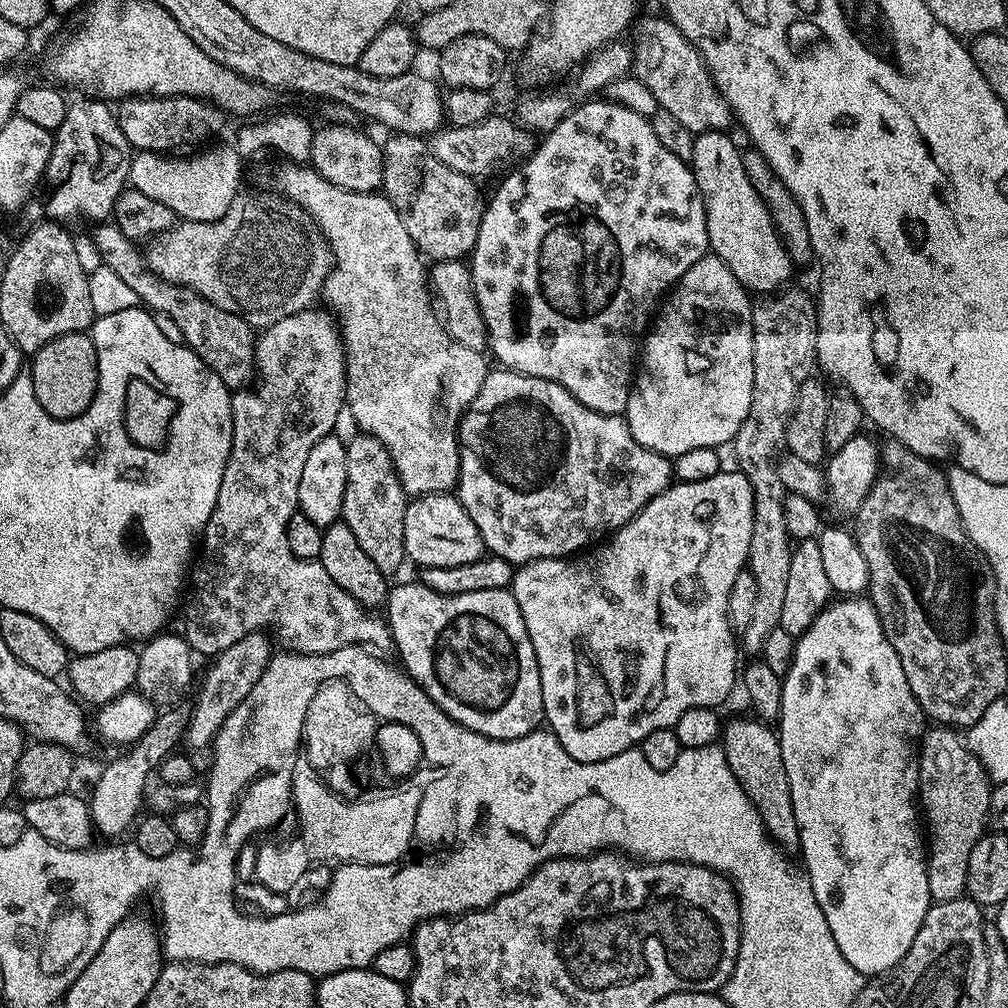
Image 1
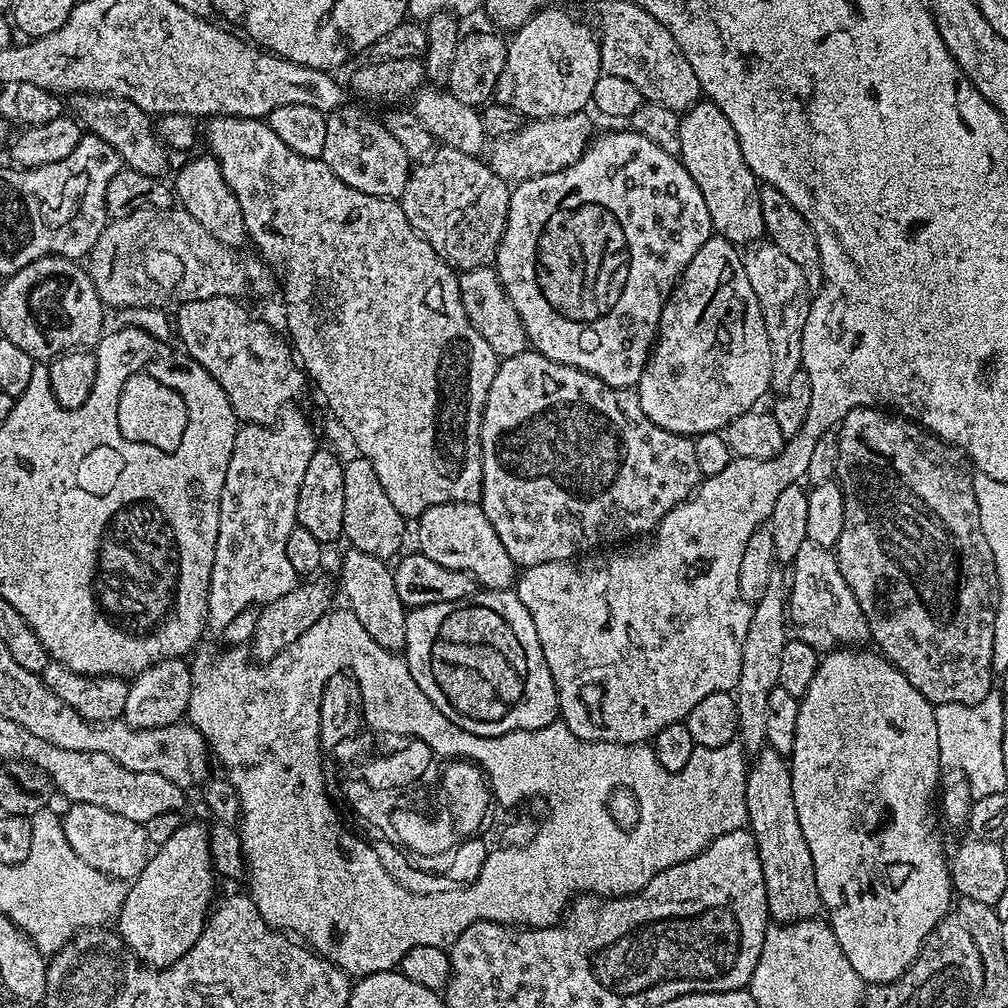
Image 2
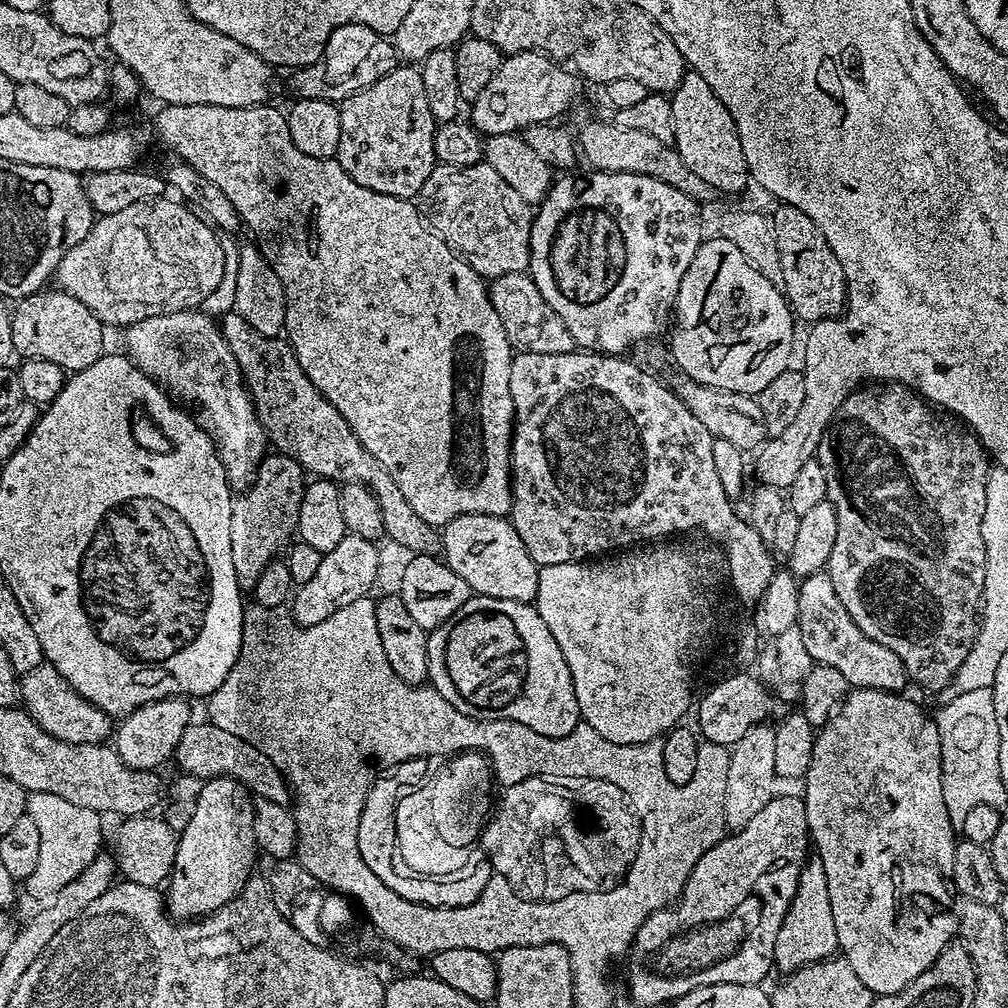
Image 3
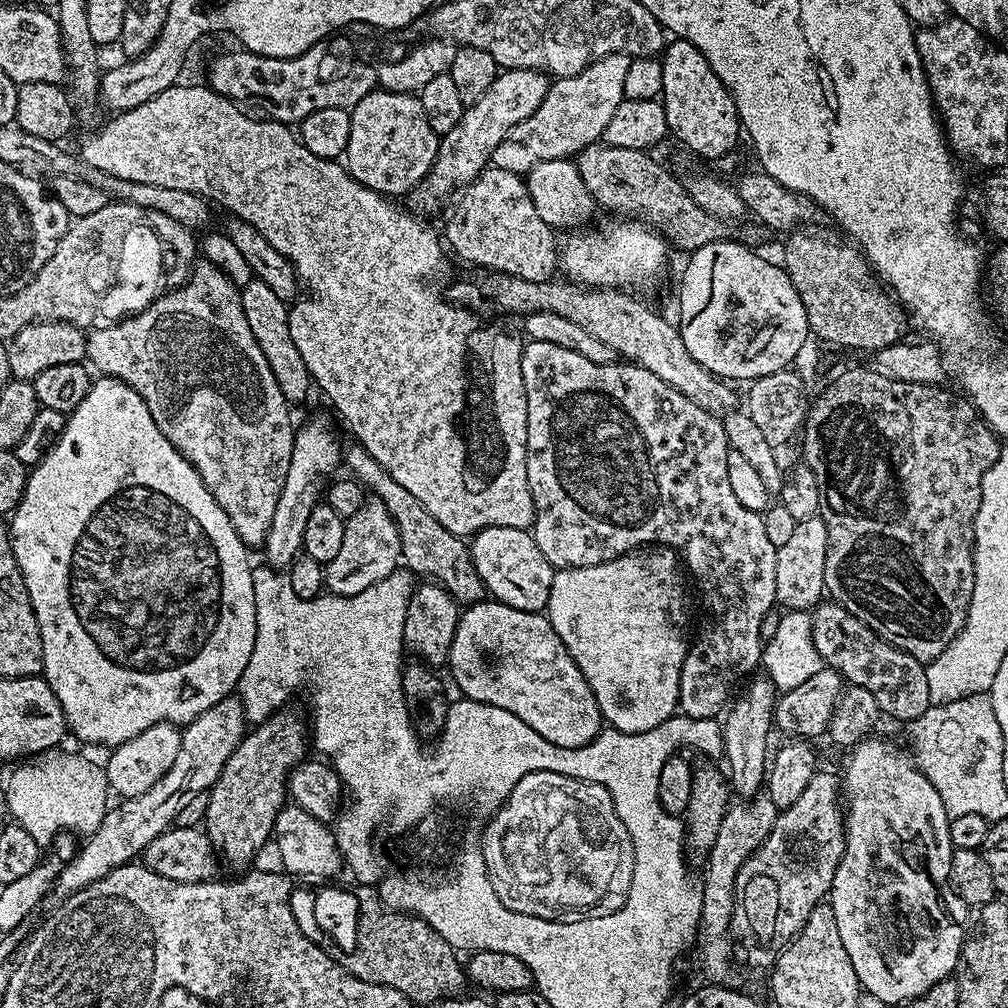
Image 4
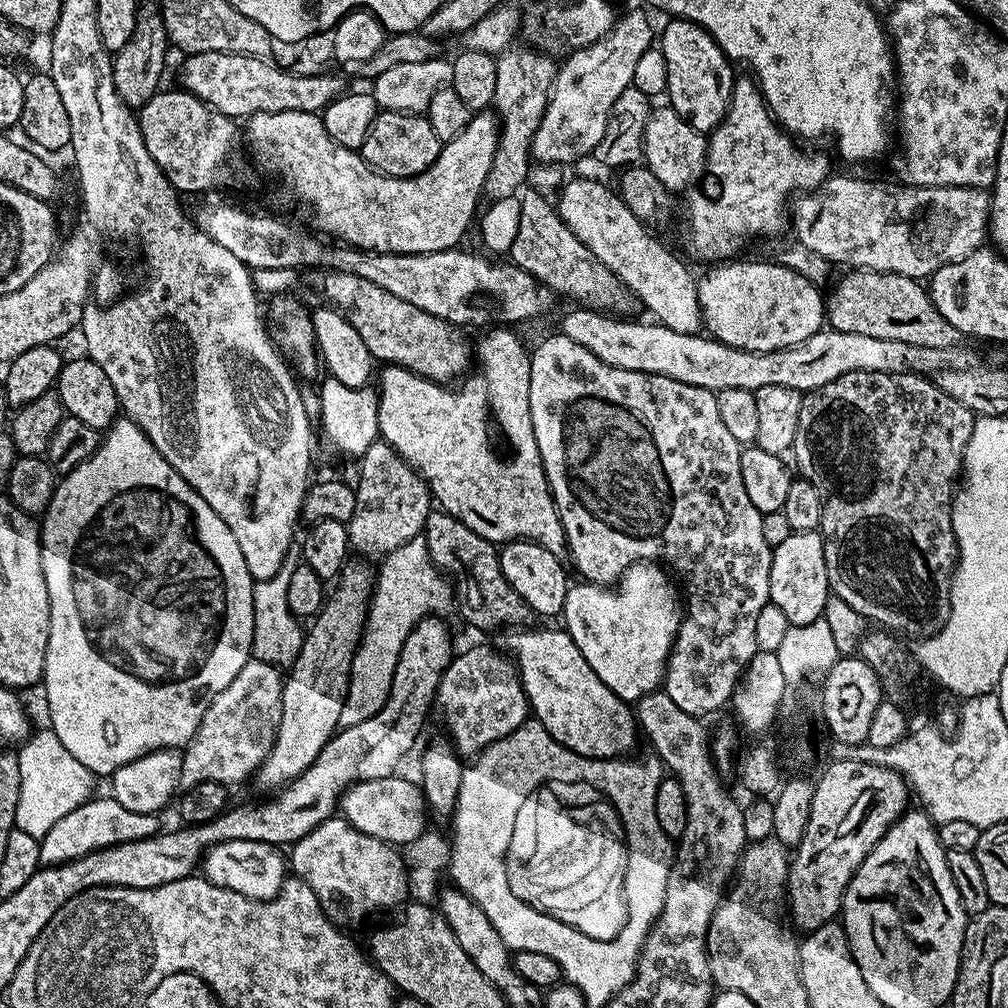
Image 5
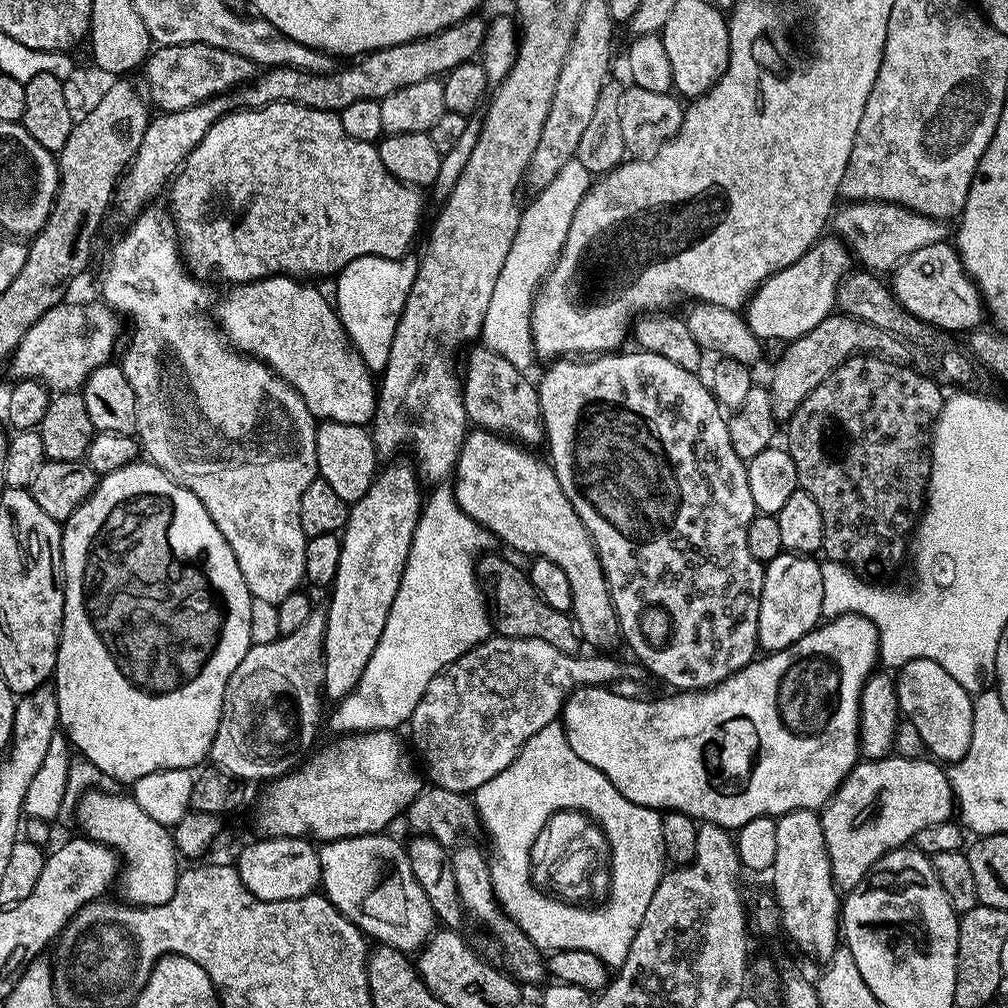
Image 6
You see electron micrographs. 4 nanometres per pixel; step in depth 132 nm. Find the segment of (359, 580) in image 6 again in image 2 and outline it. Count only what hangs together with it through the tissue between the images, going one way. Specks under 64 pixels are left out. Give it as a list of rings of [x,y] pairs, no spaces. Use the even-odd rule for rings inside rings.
[[[181,823],[178,831],[149,855],[145,868],[124,893],[118,935],[125,949],[145,965],[169,968],[191,950],[204,932],[206,917],[213,907],[212,891],[218,881],[208,833],[209,829],[200,824]]]

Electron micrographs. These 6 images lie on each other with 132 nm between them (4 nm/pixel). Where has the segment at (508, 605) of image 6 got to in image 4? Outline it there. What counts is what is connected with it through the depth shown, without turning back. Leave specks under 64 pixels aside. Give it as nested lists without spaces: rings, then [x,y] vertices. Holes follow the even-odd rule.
[[[357,444],[350,446],[344,452],[345,467],[350,468],[349,473],[365,489],[371,492],[372,488],[371,495],[382,501],[394,518],[398,526],[400,555],[407,571],[441,584],[461,606],[479,604],[485,599],[486,589],[472,561],[469,545],[461,537],[446,530],[446,526],[442,526],[442,522],[438,522],[438,518],[434,518],[434,514],[430,514],[430,510],[426,510],[426,506],[422,506],[422,502],[418,502],[418,498],[414,498],[410,490],[403,488],[399,482],[394,482],[394,478],[390,478],[388,471],[368,451]]]

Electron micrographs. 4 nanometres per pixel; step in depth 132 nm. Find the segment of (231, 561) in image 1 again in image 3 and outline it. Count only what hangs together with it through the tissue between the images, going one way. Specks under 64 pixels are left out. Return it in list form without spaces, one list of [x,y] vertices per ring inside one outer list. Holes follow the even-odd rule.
[[[268,454],[256,467],[256,474],[250,483],[241,491],[245,492],[233,499],[230,514],[230,559],[241,589],[253,587],[268,564],[281,555],[282,549],[289,543],[288,535],[296,532],[298,510],[305,487],[306,472],[298,461],[281,454]]]

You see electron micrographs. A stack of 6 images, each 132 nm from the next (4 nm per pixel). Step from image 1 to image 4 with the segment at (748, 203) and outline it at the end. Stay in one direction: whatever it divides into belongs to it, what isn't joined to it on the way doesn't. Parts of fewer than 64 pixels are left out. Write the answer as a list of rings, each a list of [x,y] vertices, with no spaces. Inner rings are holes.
[[[672,38],[667,41],[666,47],[660,60],[662,66],[662,90],[660,96],[666,110],[666,122],[668,131],[674,137],[677,136],[690,151],[704,160],[720,160],[736,144],[736,139],[741,139],[742,129],[740,127],[740,115],[736,113],[734,98],[728,93],[728,88],[710,70],[710,62],[702,58],[702,50],[690,42],[679,38]]]

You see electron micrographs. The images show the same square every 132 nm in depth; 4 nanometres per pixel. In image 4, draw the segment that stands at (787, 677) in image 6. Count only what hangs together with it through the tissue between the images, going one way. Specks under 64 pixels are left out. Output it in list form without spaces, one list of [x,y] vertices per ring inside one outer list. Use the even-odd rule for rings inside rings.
[[[485,598],[479,604],[467,605],[460,613],[447,667],[452,668],[452,676],[467,699],[475,704],[510,709],[518,718],[522,718],[522,722],[526,722],[526,726],[530,726],[530,730],[538,730],[538,734],[542,734],[546,742],[554,742],[554,746],[581,748],[602,730],[602,717],[594,690],[590,690],[582,670],[578,670],[574,658],[570,658],[547,615],[514,610],[491,598]]]

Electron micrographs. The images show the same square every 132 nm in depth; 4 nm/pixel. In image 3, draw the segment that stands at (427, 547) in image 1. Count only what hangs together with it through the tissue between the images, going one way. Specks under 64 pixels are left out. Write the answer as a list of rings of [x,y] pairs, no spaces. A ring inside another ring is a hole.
[[[466,514],[454,518],[442,529],[442,559],[450,566],[450,570],[454,570],[454,574],[459,574],[466,581],[466,586],[470,586],[475,595],[523,604],[535,601],[540,568],[534,558],[530,558],[526,546],[522,546],[522,538],[518,538],[518,530],[514,530],[511,519],[486,514]]]

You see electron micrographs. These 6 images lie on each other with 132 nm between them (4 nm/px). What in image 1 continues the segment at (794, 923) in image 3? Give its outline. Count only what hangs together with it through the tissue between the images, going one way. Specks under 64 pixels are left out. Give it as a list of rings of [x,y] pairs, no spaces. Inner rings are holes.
[[[759,719],[732,720],[723,725],[722,747],[726,754],[726,762],[738,778],[744,793],[758,810],[764,823],[764,829],[781,849],[799,849],[800,835],[798,822],[794,822],[794,802],[790,798],[790,782],[786,778],[786,766],[782,762],[782,746],[779,735],[772,732],[767,723]]]

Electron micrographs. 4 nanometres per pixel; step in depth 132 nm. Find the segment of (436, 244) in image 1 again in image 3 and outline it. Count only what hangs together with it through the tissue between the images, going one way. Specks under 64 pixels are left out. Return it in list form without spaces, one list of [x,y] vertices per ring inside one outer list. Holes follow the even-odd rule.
[[[481,162],[465,168],[453,168],[437,163],[436,169],[422,186],[418,207],[428,227],[437,232],[480,276],[495,278],[502,274],[528,272],[533,209],[489,164]]]

